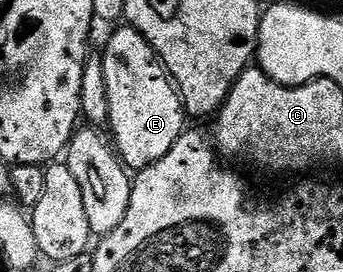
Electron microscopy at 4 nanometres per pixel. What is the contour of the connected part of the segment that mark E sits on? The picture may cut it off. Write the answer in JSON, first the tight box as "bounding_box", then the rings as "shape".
{"bounding_box":[102,25,186,172],"shape":[[[121,25],[108,39],[108,44],[102,48],[104,68],[106,69],[106,97],[108,98],[108,123],[112,127],[111,138],[114,140],[114,150],[120,157],[120,162],[133,172],[143,167],[154,165],[174,149],[174,141],[186,130],[184,104],[176,94],[176,85],[168,78],[164,63],[156,55],[156,50],[138,33],[127,25]]]}

